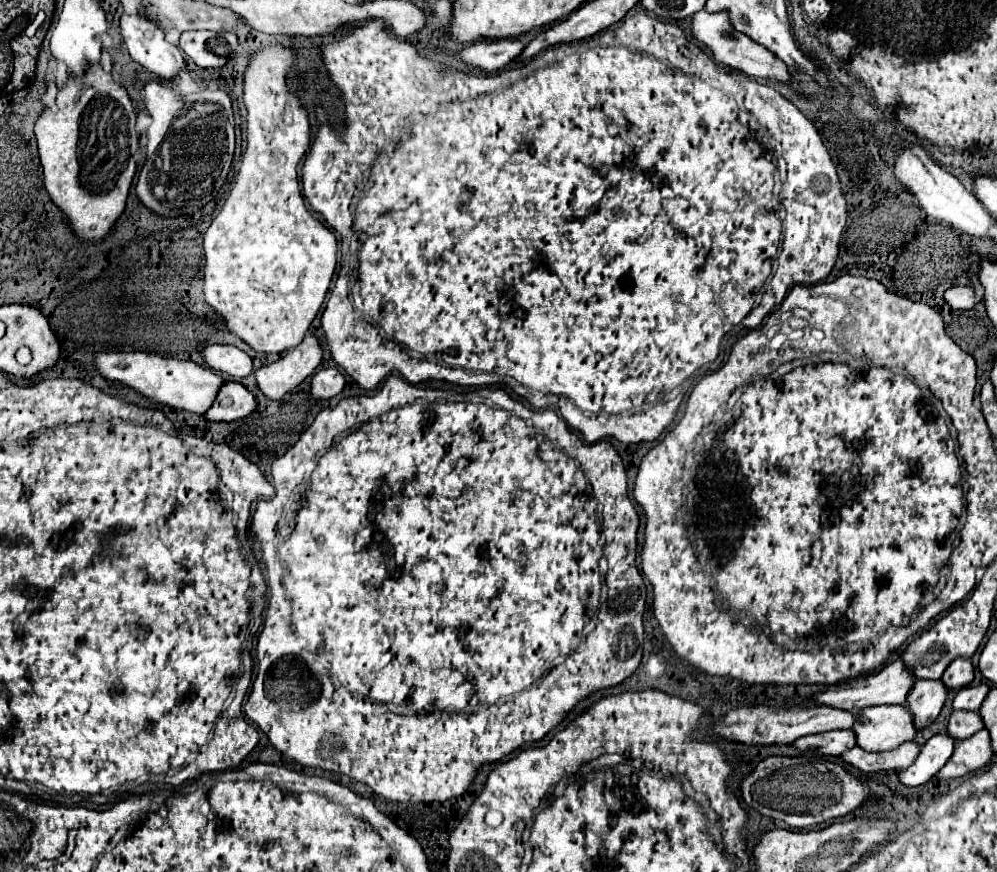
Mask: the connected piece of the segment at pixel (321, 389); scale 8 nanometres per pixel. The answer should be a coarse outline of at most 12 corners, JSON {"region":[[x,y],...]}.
{"region":[[335,367],[321,369],[311,379],[317,401],[339,395],[345,379]]}

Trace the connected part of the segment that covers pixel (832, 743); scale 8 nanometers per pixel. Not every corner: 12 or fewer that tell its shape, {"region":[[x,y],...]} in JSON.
{"region":[[847,731],[799,737],[793,747],[837,757],[855,745]]}

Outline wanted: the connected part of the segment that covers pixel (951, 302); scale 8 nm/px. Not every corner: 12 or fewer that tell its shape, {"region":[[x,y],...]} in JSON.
{"region":[[949,287],[943,299],[951,309],[971,309],[981,301],[971,287]]}

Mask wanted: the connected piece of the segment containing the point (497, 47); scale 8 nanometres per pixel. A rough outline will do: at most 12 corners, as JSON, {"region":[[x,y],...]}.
{"region":[[523,39],[477,41],[461,61],[497,71],[515,61]]}

